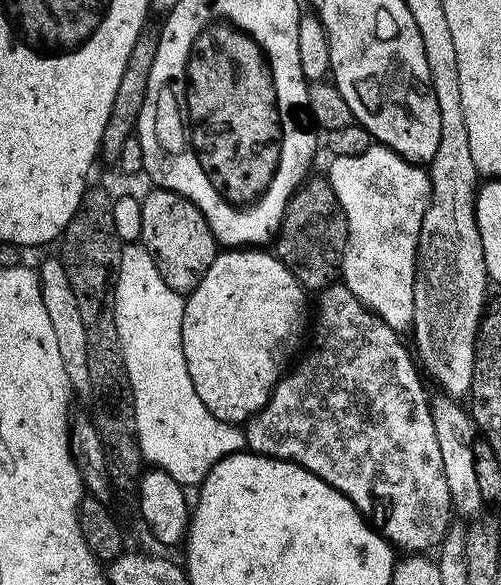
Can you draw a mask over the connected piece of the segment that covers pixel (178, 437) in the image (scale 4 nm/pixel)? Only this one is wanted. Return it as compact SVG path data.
M126 243L117 271L115 322L133 391L141 455L182 486L200 486L215 462L242 451L246 443L244 431L215 418L191 386L181 345L184 309L182 293L163 282L144 244Z

